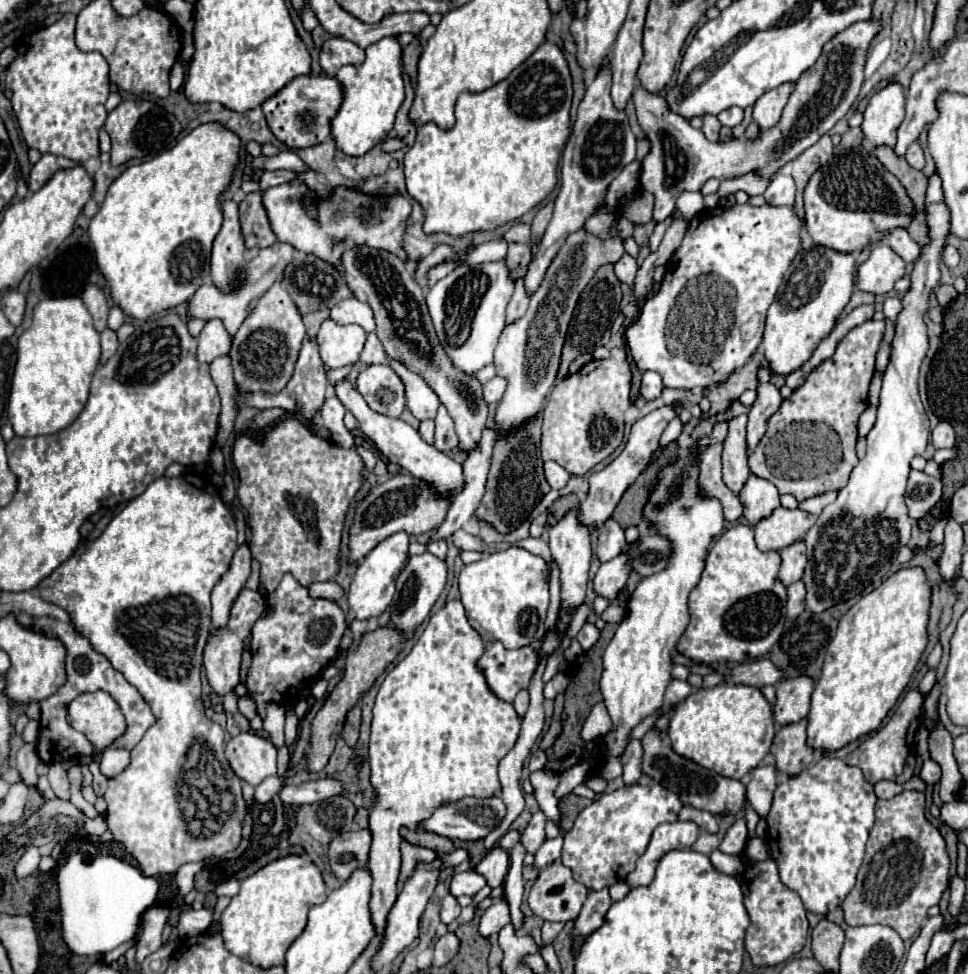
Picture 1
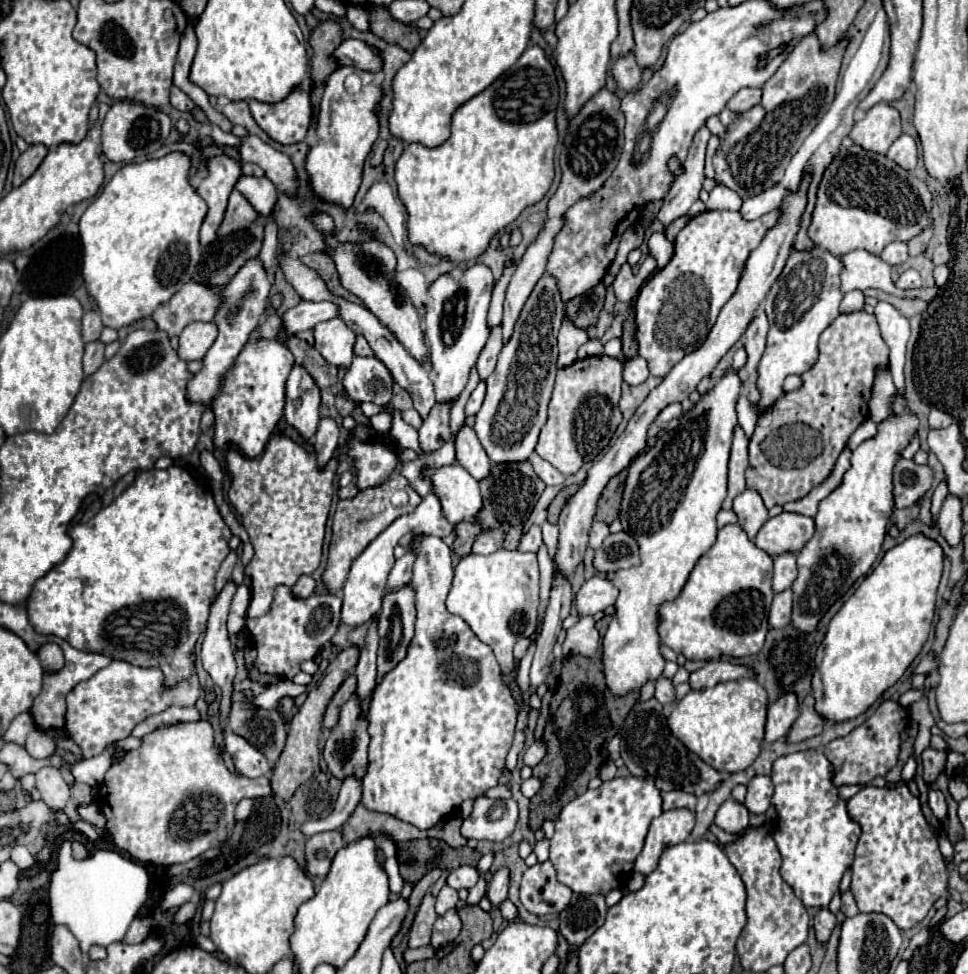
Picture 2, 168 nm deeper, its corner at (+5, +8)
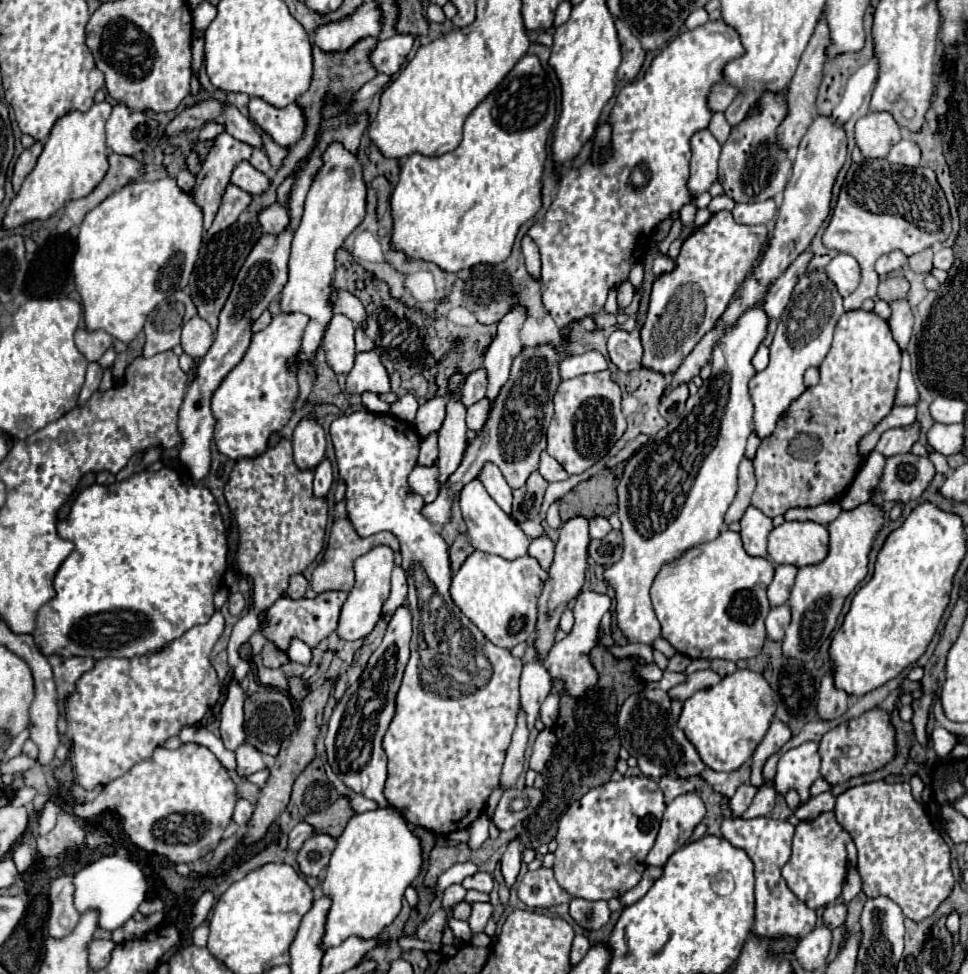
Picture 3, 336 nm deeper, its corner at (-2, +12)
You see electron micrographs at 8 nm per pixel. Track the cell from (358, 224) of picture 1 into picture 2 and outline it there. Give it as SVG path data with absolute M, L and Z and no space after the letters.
M241 175L235 189L245 195L245 199L253 205L257 213L263 217L271 217L273 209L277 205L277 189L267 177L245 177Z

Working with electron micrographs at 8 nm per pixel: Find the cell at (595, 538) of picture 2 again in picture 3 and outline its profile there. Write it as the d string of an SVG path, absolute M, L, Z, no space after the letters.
M592 517L590 519L590 537L592 539L602 539L602 537L606 537L608 533L610 533L610 523L608 523L608 519L604 519L604 517Z

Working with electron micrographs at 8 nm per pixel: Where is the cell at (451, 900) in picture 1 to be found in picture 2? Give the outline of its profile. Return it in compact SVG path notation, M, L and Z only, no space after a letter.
M445 885L445 887L439 891L439 895L437 895L437 903L435 903L437 915L443 915L443 913L447 913L449 909L457 907L457 901L459 901L457 891L451 889L449 885Z

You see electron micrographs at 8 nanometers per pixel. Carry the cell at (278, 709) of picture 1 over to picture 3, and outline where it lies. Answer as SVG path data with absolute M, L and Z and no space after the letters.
M230 593L230 597L228 597L228 609L230 609L230 613L232 615L240 615L242 613L242 609L244 609L244 597L242 597L242 593Z

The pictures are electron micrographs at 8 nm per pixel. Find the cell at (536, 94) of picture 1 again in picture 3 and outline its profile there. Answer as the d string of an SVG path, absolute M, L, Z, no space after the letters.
M524 55L516 67L504 77L504 81L468 115L466 123L464 123L464 139L462 143L458 145L456 151L450 151L446 155L440 155L440 157L424 157L424 155L410 155L406 159L402 159L402 169L400 169L400 179L398 179L398 185L392 193L392 199L390 199L390 207L392 207L392 239L390 239L390 247L394 251L402 251L406 255L406 259L422 259L422 261L428 261L428 263L436 263L444 273L456 273L456 271L462 271L462 269L468 269L468 267L474 267L478 263L490 263L490 265L496 265L500 261L504 261L510 251L512 251L512 245L514 245L514 239L518 235L518 229L520 225L524 225L526 221L530 221L538 211L540 211L540 177L544 173L544 161L546 161L546 141L548 141L548 135L552 131L552 125L554 125L554 119L556 119L556 97L554 97L554 85L548 77L548 73L542 69L540 61L536 55Z

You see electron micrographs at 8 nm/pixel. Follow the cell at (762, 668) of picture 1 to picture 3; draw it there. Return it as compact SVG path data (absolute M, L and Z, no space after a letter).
M694 671L692 675L688 675L680 685L672 687L668 691L670 699L678 699L678 701L686 701L692 693L700 691L700 689L706 689L706 687L712 687L714 683L720 681L720 675L716 675L714 671Z

